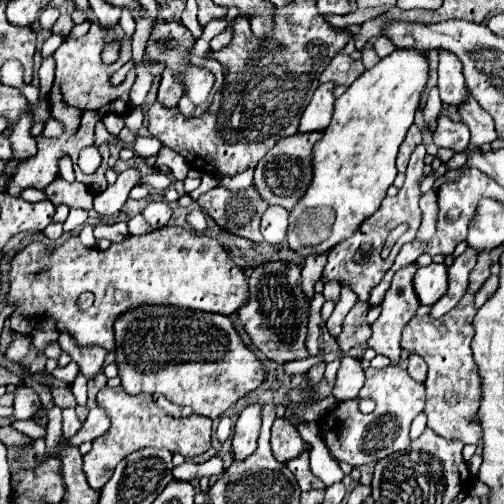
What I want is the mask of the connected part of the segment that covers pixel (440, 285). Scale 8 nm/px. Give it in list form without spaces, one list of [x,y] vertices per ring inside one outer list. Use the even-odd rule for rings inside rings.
[[[433,262],[419,268],[419,272],[415,272],[413,286],[421,304],[435,304],[447,292],[447,266]]]

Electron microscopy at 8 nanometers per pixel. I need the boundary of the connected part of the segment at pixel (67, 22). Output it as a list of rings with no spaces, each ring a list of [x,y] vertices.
[[[63,14],[63,16],[59,16],[59,20],[57,20],[55,26],[51,28],[51,32],[53,32],[53,34],[59,34],[61,38],[65,38],[65,36],[69,34],[71,28],[73,28],[73,20],[71,20],[71,16],[69,16],[69,14]]]

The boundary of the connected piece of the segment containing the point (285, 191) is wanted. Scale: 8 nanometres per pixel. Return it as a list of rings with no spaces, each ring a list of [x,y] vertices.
[[[297,132],[295,136],[285,136],[283,140],[279,140],[279,144],[275,144],[275,148],[267,152],[267,156],[263,156],[263,160],[259,160],[259,164],[255,166],[253,186],[259,196],[267,200],[267,204],[277,204],[291,210],[303,198],[307,184],[311,184],[311,152],[321,136],[323,132]]]

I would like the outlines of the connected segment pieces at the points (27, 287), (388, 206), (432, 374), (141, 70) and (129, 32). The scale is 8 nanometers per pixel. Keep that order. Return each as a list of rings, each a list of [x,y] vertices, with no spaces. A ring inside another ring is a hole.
[[[165,226],[143,236],[127,236],[121,242],[109,246],[109,250],[85,248],[77,234],[73,234],[65,244],[57,248],[47,248],[41,242],[31,242],[21,252],[11,258],[9,264],[9,292],[5,298],[7,306],[13,306],[17,314],[29,318],[31,322],[53,322],[59,332],[69,332],[81,348],[99,346],[107,352],[115,352],[115,320],[129,312],[131,308],[143,306],[175,306],[191,308],[201,312],[233,314],[239,310],[241,302],[247,300],[247,280],[229,252],[215,240],[181,226]],[[81,292],[93,292],[93,308],[81,312],[75,308],[75,300]]]
[[[425,144],[415,146],[415,150],[411,152],[409,158],[409,168],[407,168],[407,180],[403,184],[403,188],[399,190],[397,196],[393,198],[385,198],[383,204],[379,206],[379,210],[375,212],[375,216],[363,220],[363,224],[359,226],[359,232],[355,232],[355,236],[351,236],[351,240],[343,240],[343,244],[337,244],[331,252],[329,252],[329,260],[323,272],[323,280],[339,280],[341,284],[349,284],[353,288],[353,292],[359,296],[359,300],[367,300],[369,290],[373,286],[377,286],[381,282],[381,278],[385,276],[385,272],[393,266],[393,260],[383,260],[381,258],[381,250],[383,244],[389,236],[389,232],[399,226],[399,224],[407,224],[413,232],[417,232],[419,222],[421,222],[421,210],[419,210],[419,198],[421,198],[421,176],[423,176],[423,168],[425,168]]]
[[[467,292],[461,302],[449,310],[439,320],[431,320],[431,316],[413,316],[409,324],[403,328],[401,348],[417,352],[429,366],[425,388],[427,388],[427,402],[425,402],[425,416],[427,428],[431,428],[437,436],[447,440],[461,440],[463,444],[477,444],[483,436],[479,428],[477,412],[481,400],[481,380],[479,380],[479,366],[473,360],[471,352],[471,338],[473,338],[473,294]]]
[[[141,64],[137,68],[137,78],[133,82],[133,88],[131,88],[131,104],[133,106],[141,106],[149,88],[151,88],[151,80],[153,80],[153,74],[151,70],[147,68],[147,64]]]
[[[127,8],[122,9],[122,14],[119,20],[119,25],[125,32],[126,36],[132,36],[135,31],[135,22],[131,12]]]

